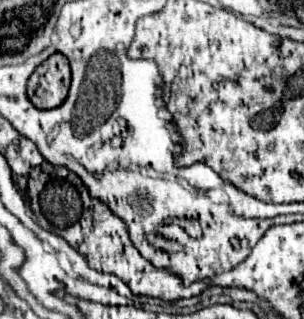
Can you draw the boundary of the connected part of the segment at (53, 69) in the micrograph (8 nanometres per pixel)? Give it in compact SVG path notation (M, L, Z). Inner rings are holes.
M52 54L28 80L28 98L36 108L58 108L70 88L70 64L64 54Z

